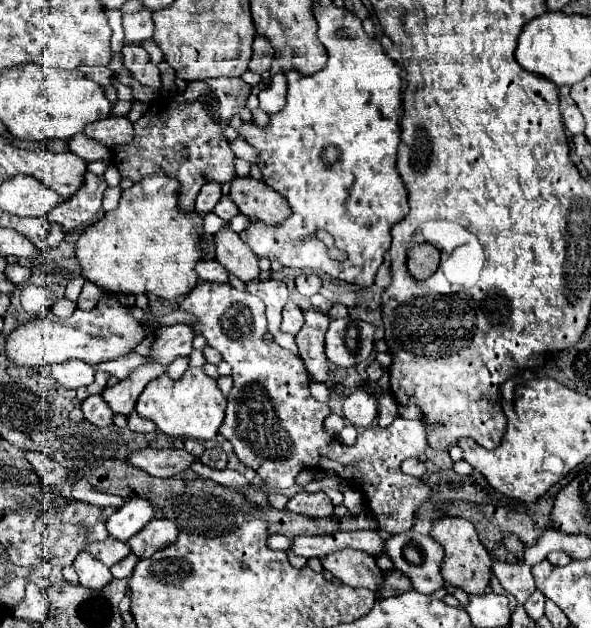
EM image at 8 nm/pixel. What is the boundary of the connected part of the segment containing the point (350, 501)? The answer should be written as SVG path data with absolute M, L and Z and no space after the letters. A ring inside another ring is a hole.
M347 488L343 492L343 505L349 508L349 514L359 514L361 512L361 494L353 488Z

